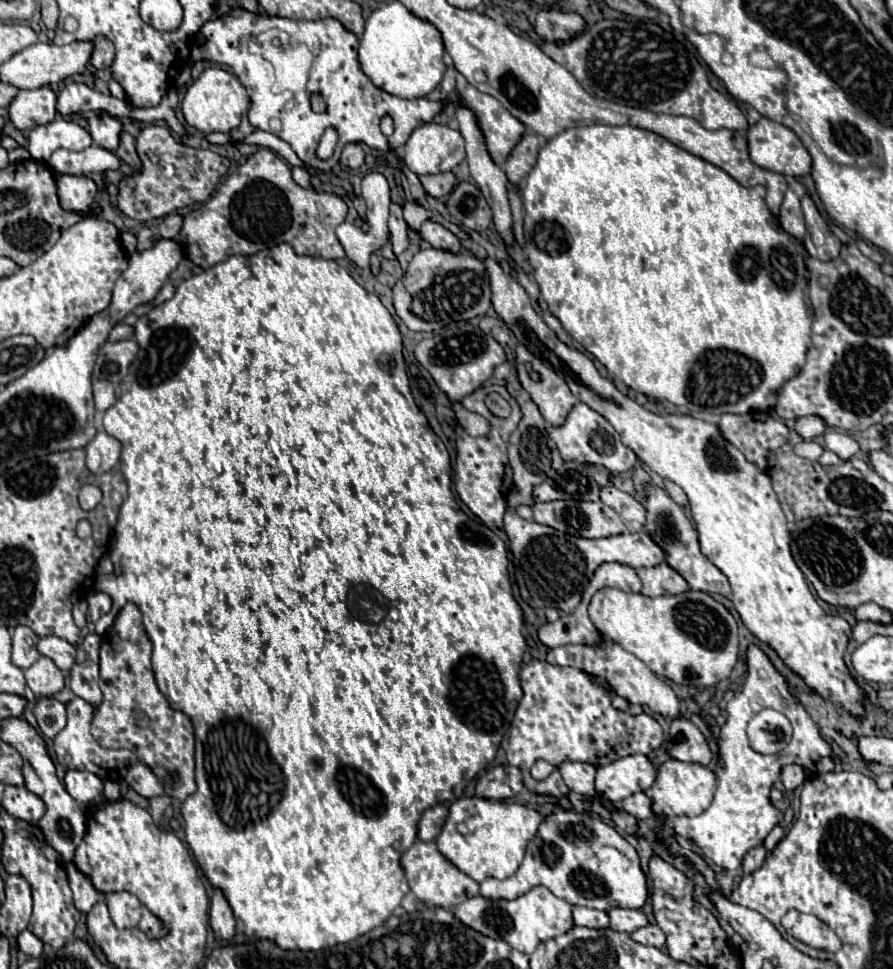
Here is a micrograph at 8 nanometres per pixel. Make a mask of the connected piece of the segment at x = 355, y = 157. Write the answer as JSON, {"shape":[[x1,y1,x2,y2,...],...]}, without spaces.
{"shape":[[347,144,343,148,343,154,341,154,341,164,349,166,349,168,359,168,365,160,365,152,361,150,359,144]]}

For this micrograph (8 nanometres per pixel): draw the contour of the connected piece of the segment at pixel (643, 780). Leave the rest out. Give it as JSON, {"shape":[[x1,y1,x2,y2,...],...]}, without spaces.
{"shape":[[625,756,597,768,595,788,607,800,621,802,635,792,647,790,655,782,655,776,657,772,647,756]]}

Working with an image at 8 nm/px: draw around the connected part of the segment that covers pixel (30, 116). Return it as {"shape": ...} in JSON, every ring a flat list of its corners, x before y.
{"shape":[[49,86,35,90,19,90,15,100,9,104,9,118,19,130,31,130,41,124,55,120,55,92]]}

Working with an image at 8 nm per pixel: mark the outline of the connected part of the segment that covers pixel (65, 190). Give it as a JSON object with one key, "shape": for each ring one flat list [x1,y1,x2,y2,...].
{"shape":[[63,174,57,178,57,186,59,186,59,202,65,210,85,214,95,202,97,186,91,178]]}

